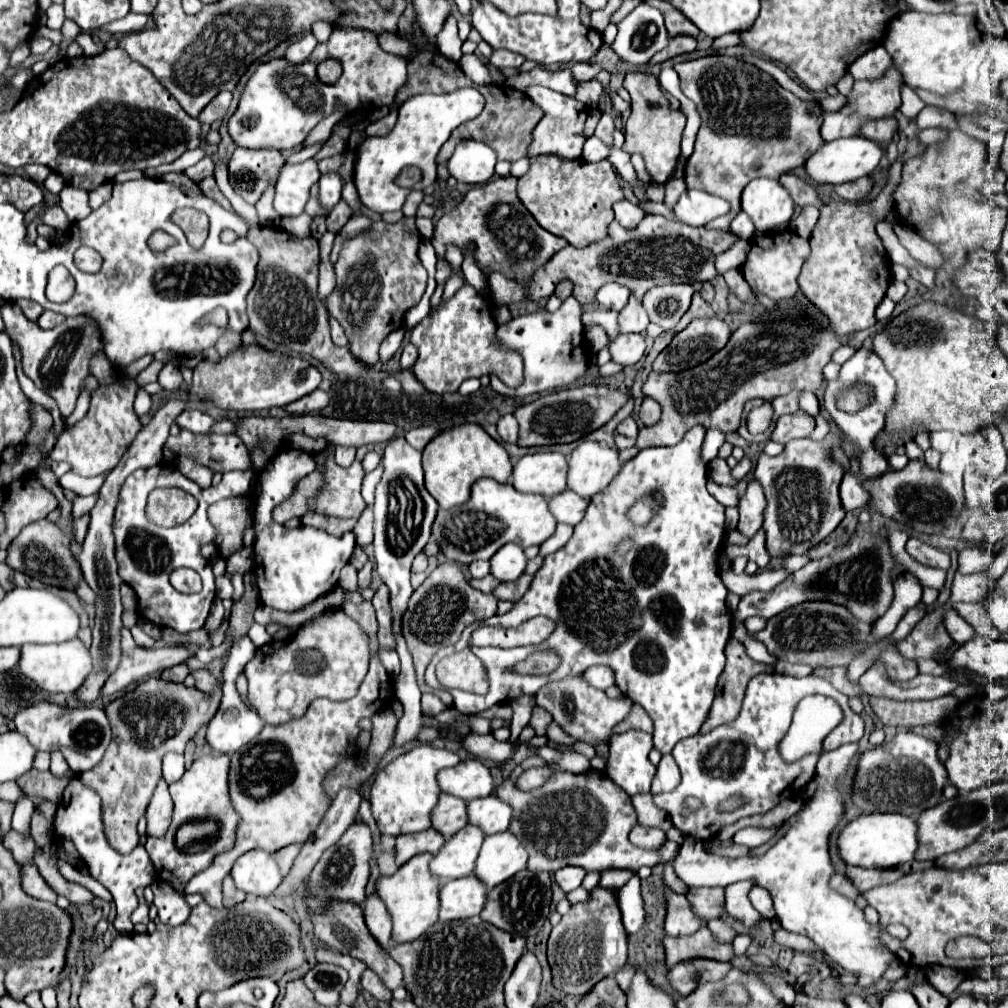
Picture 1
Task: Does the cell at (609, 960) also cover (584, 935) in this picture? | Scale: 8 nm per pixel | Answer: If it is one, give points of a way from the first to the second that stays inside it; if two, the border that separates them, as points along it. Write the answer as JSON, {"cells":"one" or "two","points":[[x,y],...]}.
{"cells":"one","points":[[595,950]]}

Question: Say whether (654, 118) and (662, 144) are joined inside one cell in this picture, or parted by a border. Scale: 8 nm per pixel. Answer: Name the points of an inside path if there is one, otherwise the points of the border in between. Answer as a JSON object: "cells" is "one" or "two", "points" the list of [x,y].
{"cells":"one","points":[[654,131]]}

